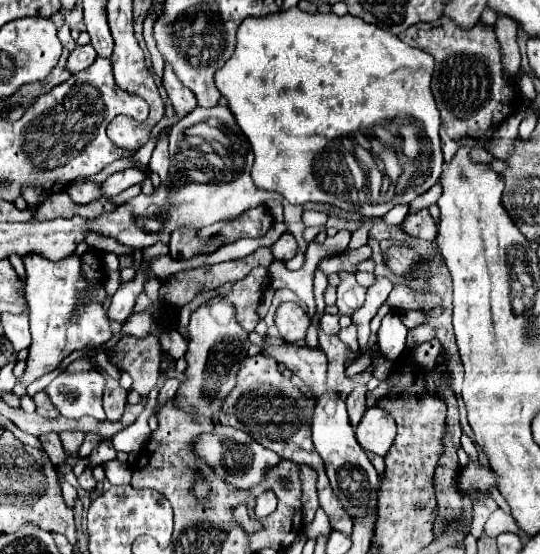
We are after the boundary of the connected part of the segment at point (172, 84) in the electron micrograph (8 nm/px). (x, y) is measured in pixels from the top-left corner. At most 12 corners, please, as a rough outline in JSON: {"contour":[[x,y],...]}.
{"contour":[[172,65],[164,67],[162,85],[178,117],[196,107],[194,93],[180,83]]}

